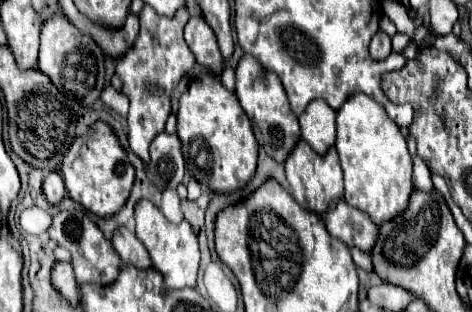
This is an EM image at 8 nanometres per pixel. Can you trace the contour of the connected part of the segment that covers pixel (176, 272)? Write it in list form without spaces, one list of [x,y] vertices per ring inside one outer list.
[[[139,200],[135,206],[135,222],[137,222],[137,238],[145,244],[153,268],[163,274],[167,290],[195,286],[197,280],[197,268],[199,268],[199,244],[197,234],[193,232],[191,224],[187,220],[181,220],[179,224],[169,222],[159,208],[149,200]]]

